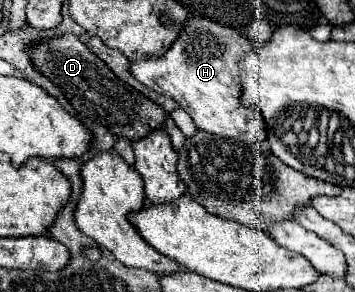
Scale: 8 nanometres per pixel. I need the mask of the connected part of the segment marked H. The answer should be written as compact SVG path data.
M192 18L162 58L138 60L130 66L130 72L154 92L176 100L200 130L256 144L266 140L266 124L260 112L250 110L240 102L240 64L252 50L252 42L236 30L220 26L208 18Z

